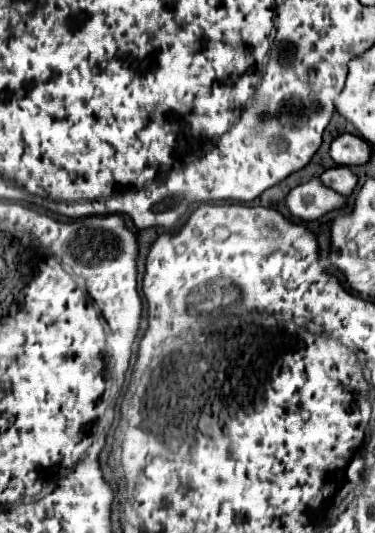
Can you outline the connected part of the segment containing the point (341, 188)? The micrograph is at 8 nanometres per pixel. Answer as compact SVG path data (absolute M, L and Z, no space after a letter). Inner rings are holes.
M332 167L328 171L324 171L320 177L318 177L328 189L340 193L340 195L348 195L352 193L352 189L356 187L356 175L348 169L348 167Z

